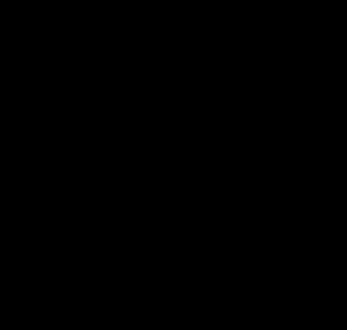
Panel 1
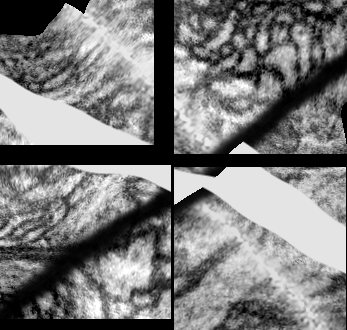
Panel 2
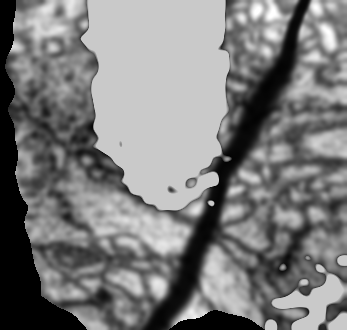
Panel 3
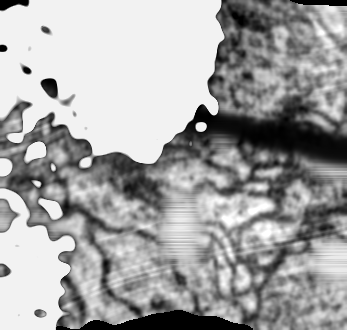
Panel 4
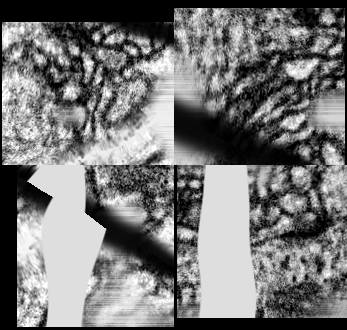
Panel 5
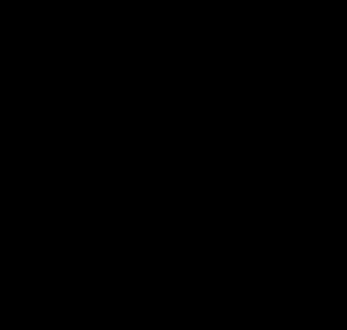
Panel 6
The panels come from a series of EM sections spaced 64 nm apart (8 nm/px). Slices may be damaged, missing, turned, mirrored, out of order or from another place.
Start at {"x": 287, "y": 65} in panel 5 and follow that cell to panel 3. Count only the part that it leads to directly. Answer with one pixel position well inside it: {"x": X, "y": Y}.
{"x": 257, "y": 11}

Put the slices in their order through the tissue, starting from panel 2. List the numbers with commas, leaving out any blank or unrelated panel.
2, 5, 3, 4

